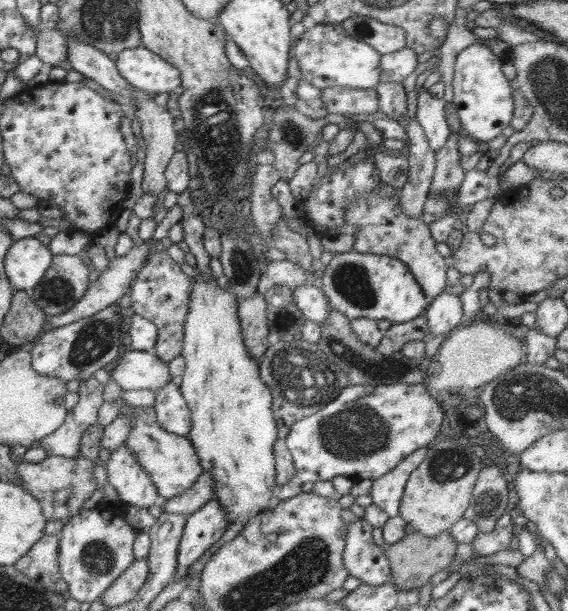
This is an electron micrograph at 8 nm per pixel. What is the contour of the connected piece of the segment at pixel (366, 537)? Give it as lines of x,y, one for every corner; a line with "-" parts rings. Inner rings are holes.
366,520
350,523
343,560
350,577
366,585
384,585
390,581
390,562
385,550
377,546
372,537
373,528

